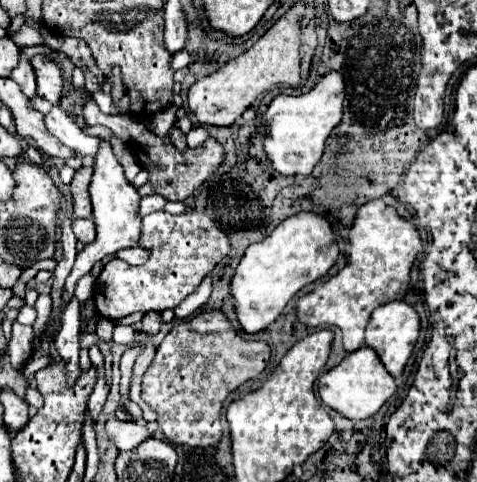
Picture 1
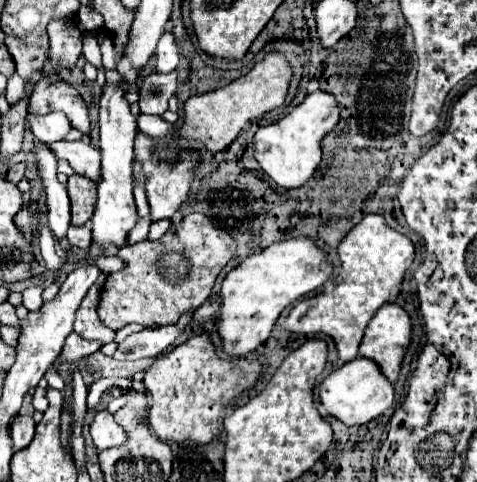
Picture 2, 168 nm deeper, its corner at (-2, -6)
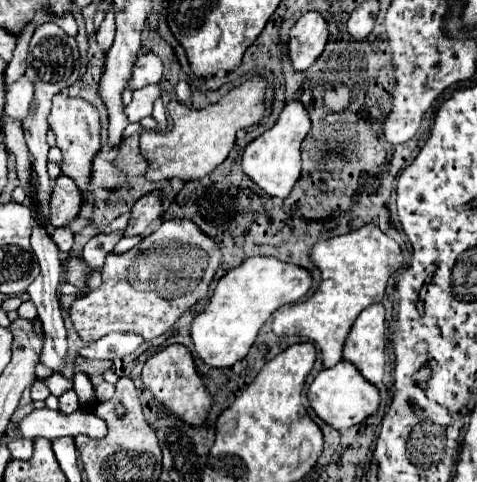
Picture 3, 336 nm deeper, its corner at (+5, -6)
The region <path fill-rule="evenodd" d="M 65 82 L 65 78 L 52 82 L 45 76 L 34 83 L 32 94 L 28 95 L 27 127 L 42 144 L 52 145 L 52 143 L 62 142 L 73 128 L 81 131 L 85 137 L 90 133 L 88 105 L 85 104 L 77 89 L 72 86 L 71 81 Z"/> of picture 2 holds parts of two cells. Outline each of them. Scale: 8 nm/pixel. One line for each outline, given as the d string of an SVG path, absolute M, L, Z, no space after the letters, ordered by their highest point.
M45 76L34 83L32 94L28 95L28 112L34 114L47 114L54 111L62 111L69 118L72 127L81 131L88 137L91 126L88 115L88 105L71 81L49 81Z
M54 111L47 114L34 114L28 112L26 116L27 127L30 128L34 137L42 144L62 142L69 131L73 129L69 118L62 111Z

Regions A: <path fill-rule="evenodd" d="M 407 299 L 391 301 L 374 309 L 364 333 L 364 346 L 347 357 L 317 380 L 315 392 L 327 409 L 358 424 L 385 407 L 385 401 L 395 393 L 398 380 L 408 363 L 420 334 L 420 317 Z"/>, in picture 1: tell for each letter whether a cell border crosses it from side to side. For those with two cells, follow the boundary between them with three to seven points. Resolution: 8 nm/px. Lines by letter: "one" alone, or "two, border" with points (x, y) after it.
A: two, border (364, 346), (368, 346), (376, 354), (386, 370), (398, 379)

